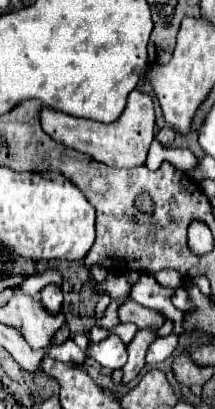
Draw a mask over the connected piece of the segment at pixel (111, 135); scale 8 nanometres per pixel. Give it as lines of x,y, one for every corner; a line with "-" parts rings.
140,90
130,92
126,110
116,122
110,124
100,124
88,118
76,118
52,108
44,108
40,112
40,122
42,122
42,130
48,136
52,136
56,142
74,148
82,154
88,154
90,158
104,162
112,168
136,168
144,164
148,146
154,140
154,104
152,98

